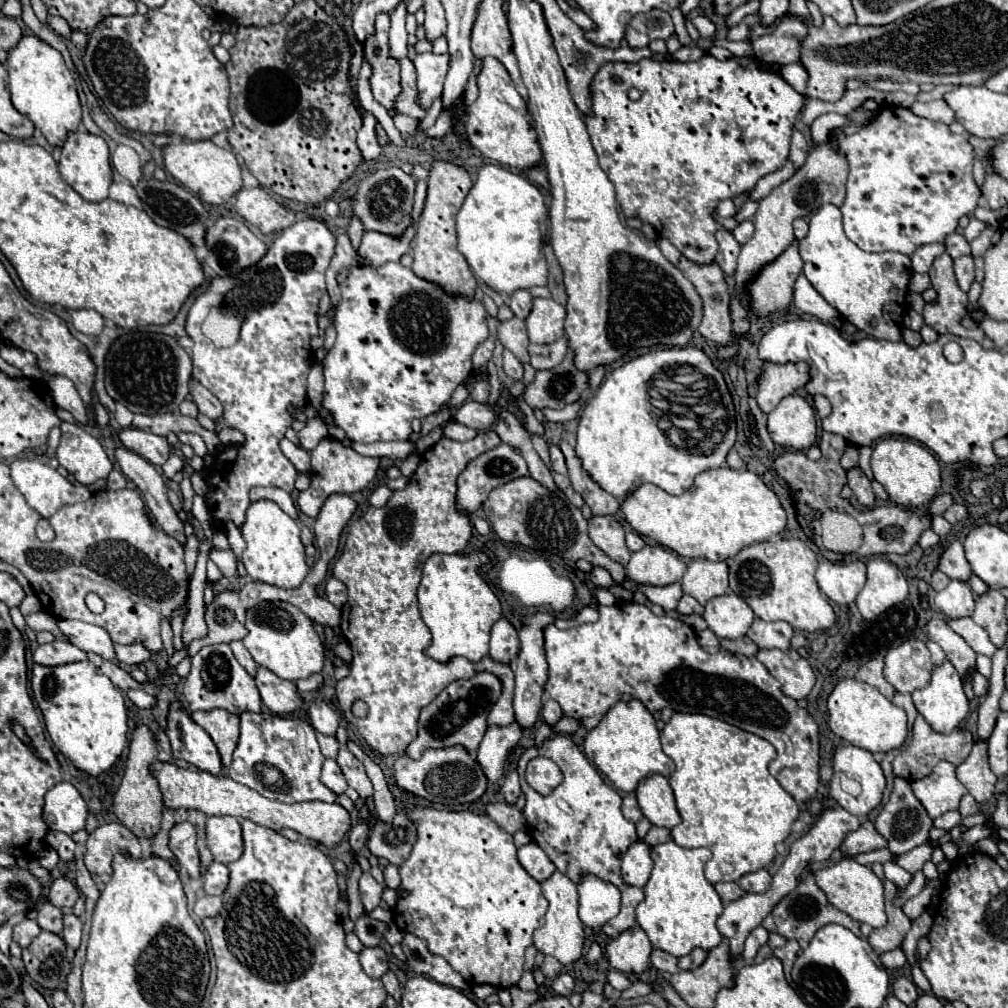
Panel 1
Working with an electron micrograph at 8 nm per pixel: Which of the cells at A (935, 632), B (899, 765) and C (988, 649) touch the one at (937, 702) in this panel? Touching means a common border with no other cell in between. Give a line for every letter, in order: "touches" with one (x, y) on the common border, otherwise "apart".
A: touches (954, 667)
B: touches (933, 728)
C: apart

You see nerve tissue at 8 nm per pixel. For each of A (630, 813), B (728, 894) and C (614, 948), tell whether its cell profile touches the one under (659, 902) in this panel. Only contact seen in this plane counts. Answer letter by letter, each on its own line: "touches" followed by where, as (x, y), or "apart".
A: apart
B: touches (718, 895)
C: touches (646, 935)

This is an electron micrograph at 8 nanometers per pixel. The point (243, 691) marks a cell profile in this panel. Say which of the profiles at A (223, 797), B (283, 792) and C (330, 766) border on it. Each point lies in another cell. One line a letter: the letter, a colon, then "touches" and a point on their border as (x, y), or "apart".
A: apart
B: touches (251, 711)
C: apart

